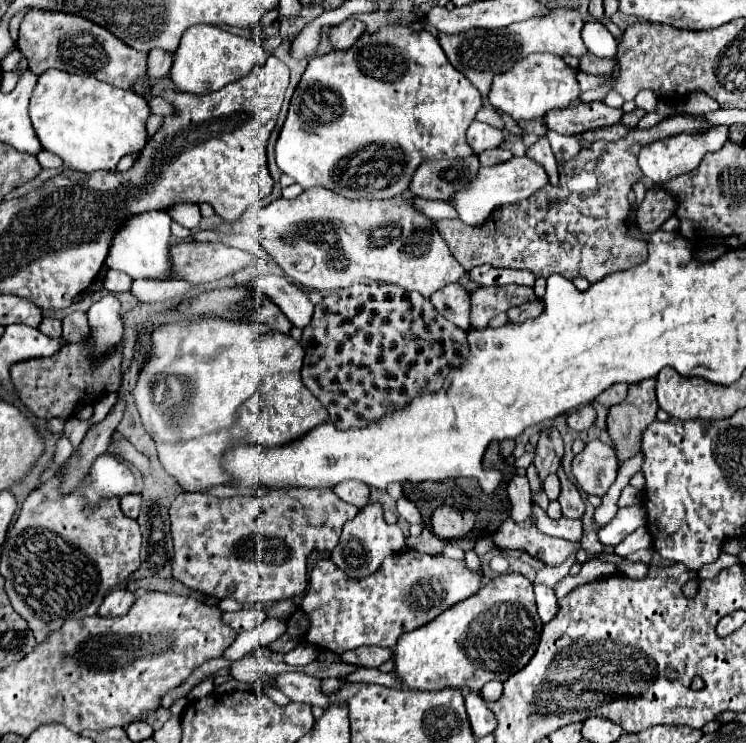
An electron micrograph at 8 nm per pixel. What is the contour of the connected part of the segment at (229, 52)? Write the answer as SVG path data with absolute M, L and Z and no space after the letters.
M193 25L183 33L181 43L173 53L173 67L169 75L179 91L205 95L243 79L257 63L263 61L265 51L253 39L227 33L215 25Z

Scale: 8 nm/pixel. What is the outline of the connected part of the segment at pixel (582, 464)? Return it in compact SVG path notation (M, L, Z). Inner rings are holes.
M591 441L579 455L575 455L571 473L585 493L603 497L617 477L617 467L613 447L603 441Z

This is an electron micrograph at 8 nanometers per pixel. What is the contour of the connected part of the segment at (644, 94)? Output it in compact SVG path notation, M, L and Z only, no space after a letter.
M643 89L643 91L639 91L639 93L637 93L637 97L635 97L633 101L635 101L635 105L637 105L639 109L645 109L645 111L655 111L657 97L655 97L655 93L653 93L651 89Z

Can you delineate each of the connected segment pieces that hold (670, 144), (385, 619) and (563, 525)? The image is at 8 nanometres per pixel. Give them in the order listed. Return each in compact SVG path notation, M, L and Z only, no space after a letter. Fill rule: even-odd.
M721 125L715 129L707 129L703 133L679 133L679 135L655 141L651 145L645 145L639 153L639 167L643 171L643 177L647 181L661 183L661 181L669 181L671 177L675 177L679 173L689 173L701 163L701 159L707 153L719 151L723 147L723 143L727 141L727 135L729 135L729 127Z
M415 549L389 555L381 563L381 567L365 579L347 577L345 571L339 569L331 559L321 559L315 563L309 575L309 591L301 599L301 611L311 621L307 641L319 649L323 647L339 655L343 655L345 651L357 649L361 645L379 645L379 647L393 649L403 631L413 631L421 625L427 625L449 607L475 595L481 589L483 581L485 581L483 573L469 571L465 561L453 561L443 555L427 555Z
M533 505L533 513L531 517L537 519L537 525L543 533L551 535L551 537L561 537L561 539L569 539L569 541L581 541L583 537L583 523L581 519L551 519L539 505Z

